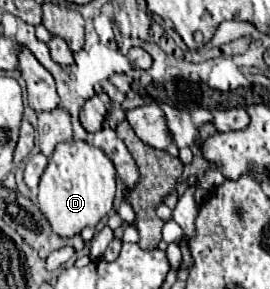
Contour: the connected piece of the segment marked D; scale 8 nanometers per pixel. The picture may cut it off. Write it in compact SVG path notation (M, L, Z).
M87 141L59 143L39 183L39 207L59 237L75 237L85 227L95 227L113 209L115 167L99 147Z

